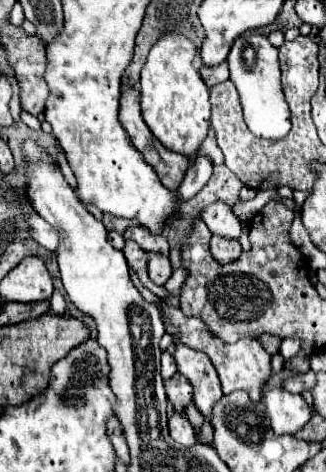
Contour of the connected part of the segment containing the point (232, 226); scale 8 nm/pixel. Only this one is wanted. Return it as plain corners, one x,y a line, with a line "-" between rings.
216,200
214,204
208,204
202,208
200,218
206,222
206,226
212,230
212,234
222,234
222,236
240,236
240,220
232,214
230,206

